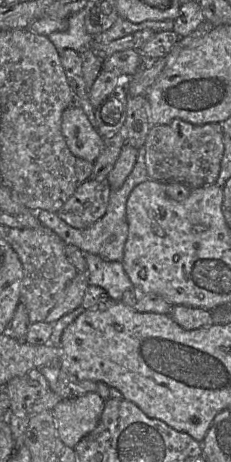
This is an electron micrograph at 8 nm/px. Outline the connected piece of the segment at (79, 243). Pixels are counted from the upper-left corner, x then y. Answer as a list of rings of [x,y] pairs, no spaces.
[[[144,145],[138,149],[136,163],[124,184],[116,190],[111,190],[107,209],[102,218],[92,226],[85,229],[77,229],[68,225],[58,217],[56,212],[48,210],[35,211],[37,219],[41,224],[53,230],[66,244],[78,247],[83,253],[91,253],[108,261],[121,262],[124,255],[124,246],[128,237],[128,222],[126,217],[126,203],[132,190],[140,183],[149,179],[145,163]]]

